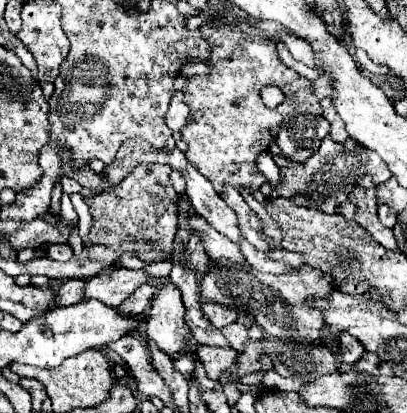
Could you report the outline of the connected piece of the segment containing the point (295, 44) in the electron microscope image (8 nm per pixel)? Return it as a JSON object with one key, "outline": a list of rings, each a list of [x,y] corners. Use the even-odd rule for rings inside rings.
{"outline":[[[282,32],[282,40],[286,44],[286,48],[292,52],[292,56],[300,62],[304,62],[306,66],[314,66],[314,54],[310,50],[310,44],[302,42],[302,38],[296,38],[288,32]]]}

